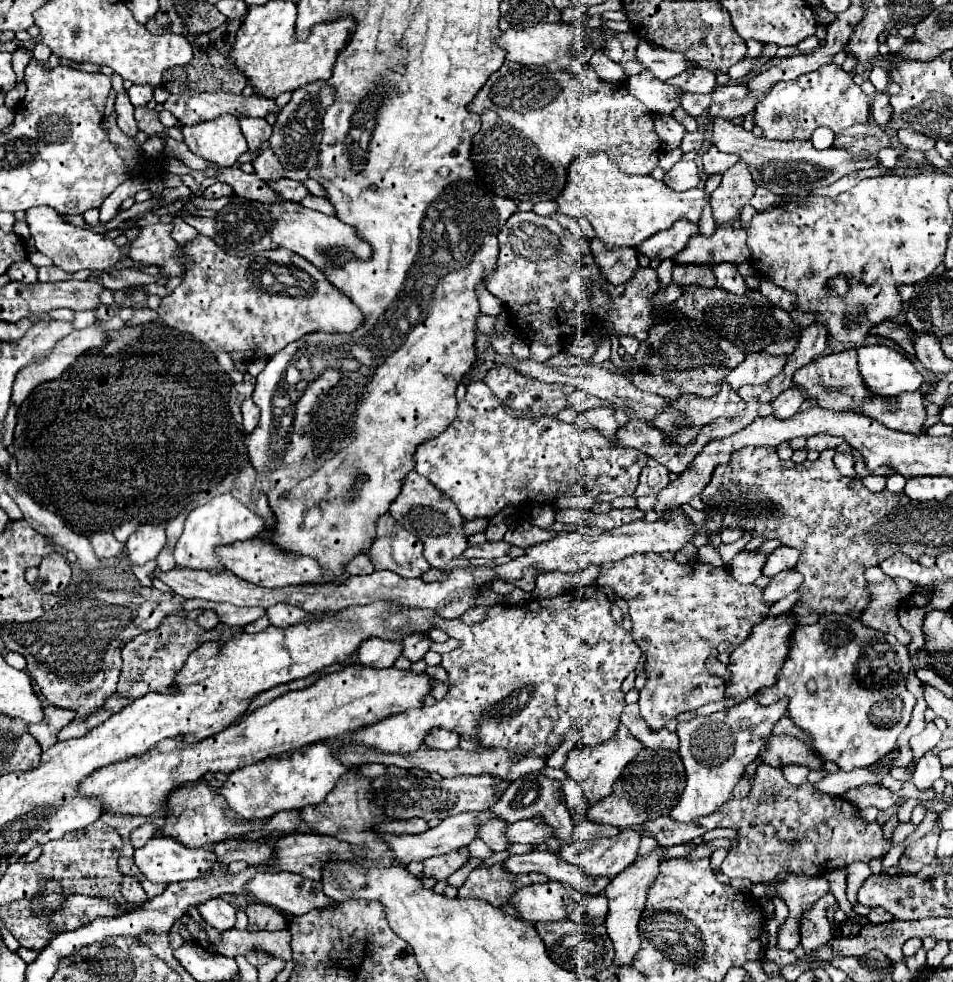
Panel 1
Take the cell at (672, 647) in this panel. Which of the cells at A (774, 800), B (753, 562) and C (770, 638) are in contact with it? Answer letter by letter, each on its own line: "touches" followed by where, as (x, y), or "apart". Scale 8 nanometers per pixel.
A: apart
B: touches (736, 580)
C: touches (750, 631)

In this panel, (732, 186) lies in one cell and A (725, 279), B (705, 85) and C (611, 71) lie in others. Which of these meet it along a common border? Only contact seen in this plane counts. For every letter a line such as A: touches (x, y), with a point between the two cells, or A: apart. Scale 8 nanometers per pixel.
A: apart
B: apart
C: apart

